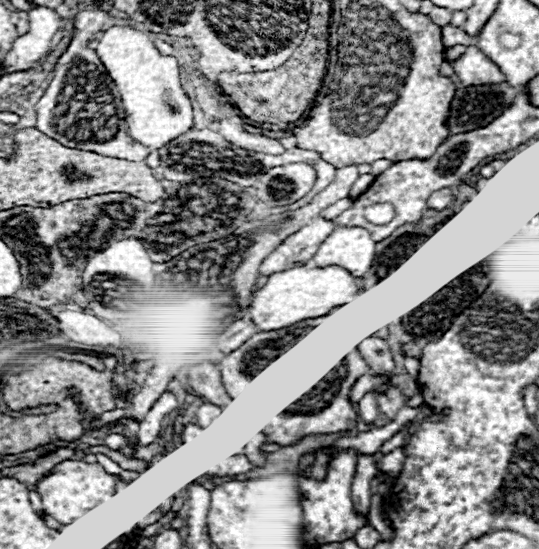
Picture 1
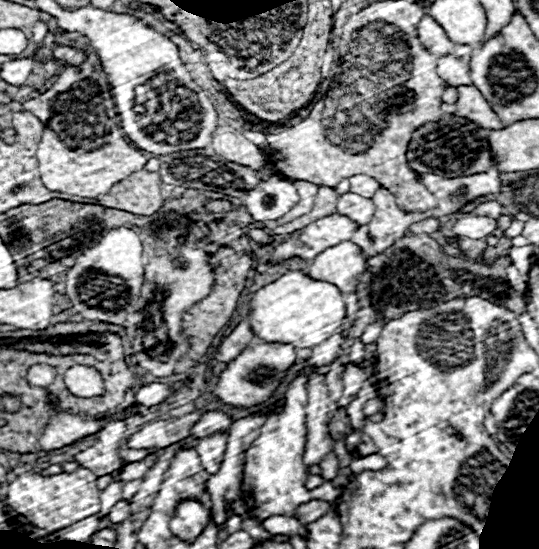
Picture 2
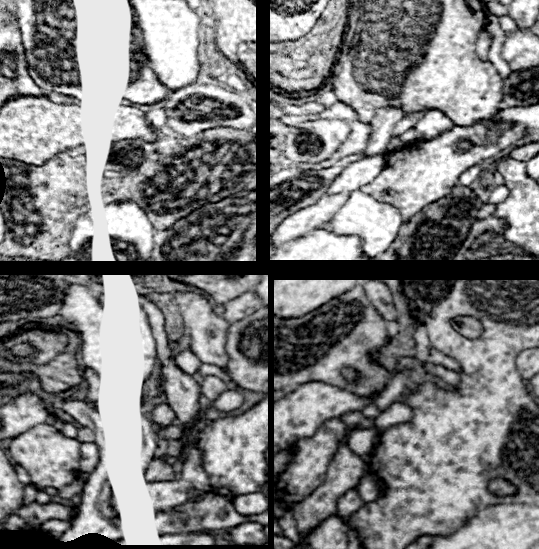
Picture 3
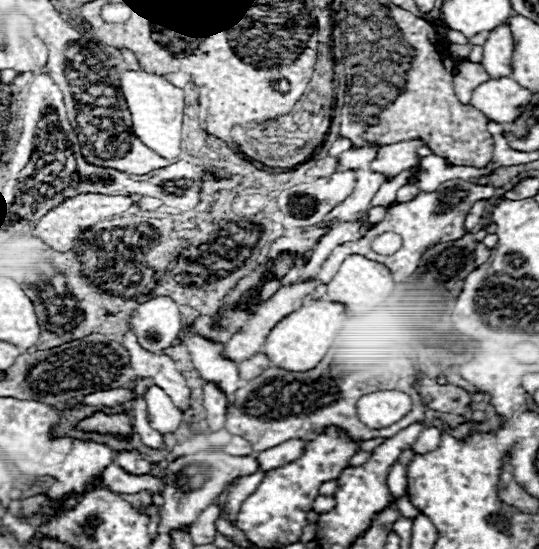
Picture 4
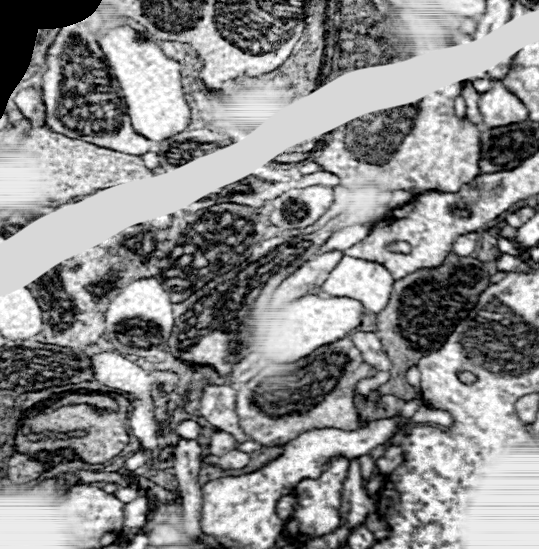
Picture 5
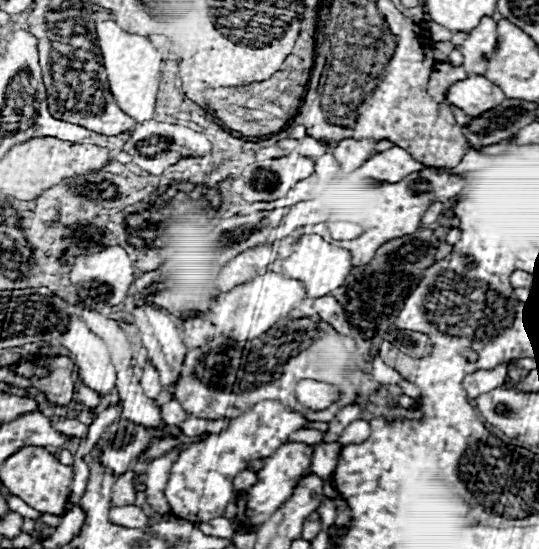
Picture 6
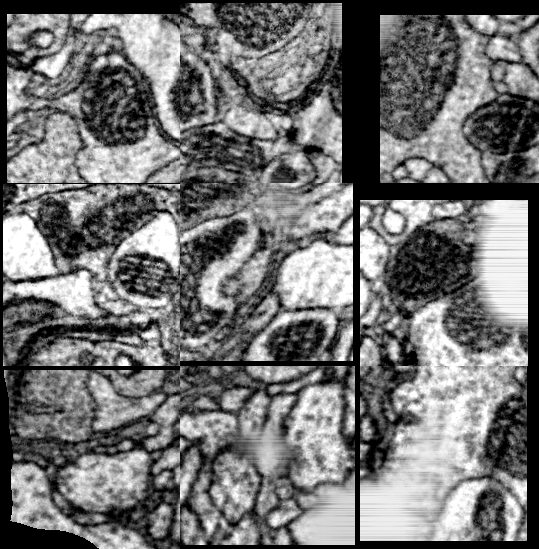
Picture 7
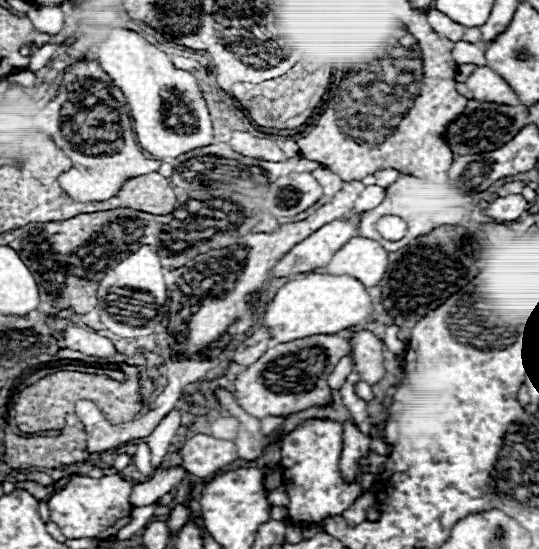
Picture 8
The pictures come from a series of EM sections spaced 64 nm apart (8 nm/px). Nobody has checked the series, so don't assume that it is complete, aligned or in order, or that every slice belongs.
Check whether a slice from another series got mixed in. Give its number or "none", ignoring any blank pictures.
none

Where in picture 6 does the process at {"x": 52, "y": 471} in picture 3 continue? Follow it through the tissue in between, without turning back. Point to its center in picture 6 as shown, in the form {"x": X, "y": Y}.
{"x": 33, "y": 473}

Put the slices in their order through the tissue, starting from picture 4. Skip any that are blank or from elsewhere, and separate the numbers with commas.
4, 6, 3, 5, 1, 8, 7, 2

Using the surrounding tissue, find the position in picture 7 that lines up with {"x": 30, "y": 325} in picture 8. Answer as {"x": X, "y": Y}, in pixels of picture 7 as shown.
{"x": 43, "y": 296}

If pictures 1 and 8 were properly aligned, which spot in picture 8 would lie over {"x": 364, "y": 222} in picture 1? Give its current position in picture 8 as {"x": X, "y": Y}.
{"x": 375, "y": 236}

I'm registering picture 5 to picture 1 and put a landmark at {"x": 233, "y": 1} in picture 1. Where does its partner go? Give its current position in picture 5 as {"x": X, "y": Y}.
{"x": 240, "y": 2}

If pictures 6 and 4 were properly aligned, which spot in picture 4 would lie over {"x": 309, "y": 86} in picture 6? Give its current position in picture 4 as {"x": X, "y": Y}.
{"x": 333, "y": 104}

